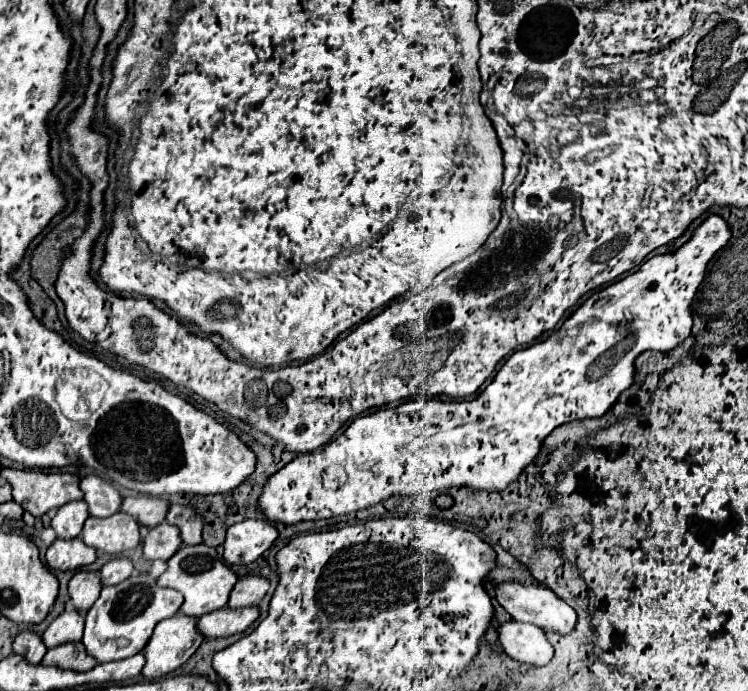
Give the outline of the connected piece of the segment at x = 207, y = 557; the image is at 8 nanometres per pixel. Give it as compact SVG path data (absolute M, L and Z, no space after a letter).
M205 544L181 546L181 550L169 560L169 568L157 580L157 584L161 584L161 586L169 586L169 588L183 592L185 602L179 612L193 616L193 618L199 618L203 614L223 608L229 600L229 592L233 590L235 582L237 582L235 572L227 564L223 564L221 558L217 558L215 548L209 548Z

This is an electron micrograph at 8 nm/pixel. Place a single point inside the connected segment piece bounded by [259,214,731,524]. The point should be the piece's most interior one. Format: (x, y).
(485, 443)

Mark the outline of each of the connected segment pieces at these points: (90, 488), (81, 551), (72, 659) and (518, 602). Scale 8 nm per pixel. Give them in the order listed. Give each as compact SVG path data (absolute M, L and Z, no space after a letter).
M91 474L81 480L81 490L85 492L85 502L89 506L89 514L97 518L107 518L119 512L121 508L121 494L119 490L109 484L107 480Z
M57 538L47 548L47 554L45 554L47 566L53 570L75 570L95 562L95 558L97 558L97 552L89 548L81 538L71 538L71 540Z
M73 642L73 644L59 644L57 648L49 648L41 664L85 672L91 670L97 664L97 660L93 660L93 656L85 652L81 642Z
M501 582L501 584L495 584L495 598L511 614L513 620L531 622L531 624L541 626L543 630L553 628L559 634L569 634L575 626L575 618L577 618L575 610L545 586L527 586L527 584L519 584L519 582Z

